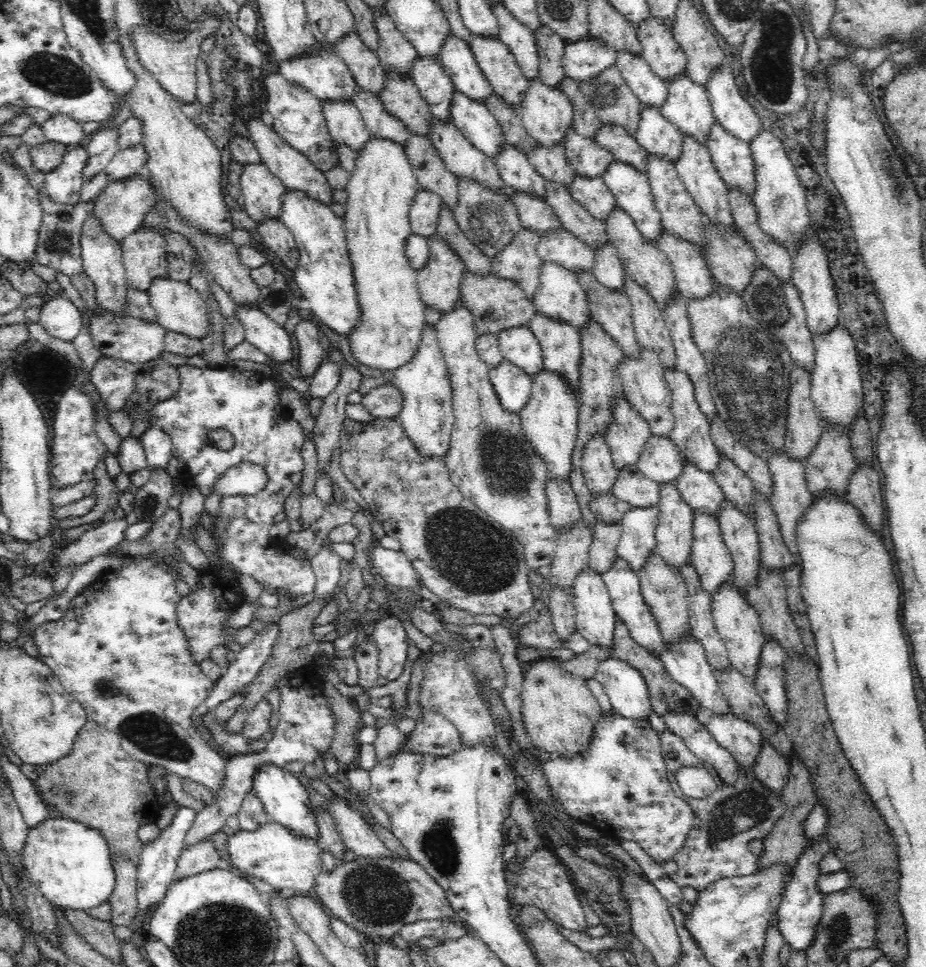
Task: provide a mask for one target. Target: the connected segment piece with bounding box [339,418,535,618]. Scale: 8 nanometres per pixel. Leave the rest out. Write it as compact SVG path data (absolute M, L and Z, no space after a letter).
M347 418L340 433L340 468L347 476L348 480L354 484L366 501L366 508L372 516L382 524L385 535L398 539L401 542L401 551L408 557L413 567L420 574L421 582L430 591L439 596L450 606L458 608L473 615L496 615L500 618L515 618L526 610L530 610L534 605L534 595L529 585L529 568L524 558L524 545L514 536L514 533L504 528L498 522L488 517L483 510L472 504L460 491L459 488L450 480L450 471L446 468L445 461L439 458L424 458L417 448L412 444L408 435L404 432L402 424L396 419L374 419L372 426L358 423L356 420Z

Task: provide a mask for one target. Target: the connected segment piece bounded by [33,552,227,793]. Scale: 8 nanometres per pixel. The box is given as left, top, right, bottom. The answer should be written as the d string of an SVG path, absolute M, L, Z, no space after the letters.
M155 552L139 554L135 557L128 556L131 557L131 559L128 559L122 566L104 572L101 578L82 588L82 590L78 592L78 596L74 596L74 598L70 600L71 606L64 615L51 617L48 619L48 622L38 626L33 635L34 641L38 652L40 652L40 660L56 674L56 677L60 680L68 696L74 698L75 701L78 701L84 707L89 720L102 725L112 732L118 733L120 735L122 748L124 748L124 751L126 751L131 758L140 760L144 765L160 766L163 770L167 770L170 773L173 772L181 778L187 778L188 780L202 784L202 786L209 788L213 793L218 792L219 788L222 788L222 784L224 784L224 777L222 776L224 776L224 770L226 770L227 759L216 750L212 750L212 748L202 740L201 729L194 728L190 720L194 708L202 704L202 702L210 696L210 692L213 690L213 683L202 673L199 664L194 663L186 634L181 631L178 625L176 608L182 593L176 588L176 575L172 575L164 565L154 563L150 555L159 556L159 558L165 560L173 570L179 571L178 567L176 567L176 561L174 561L174 555L170 555L170 553Z

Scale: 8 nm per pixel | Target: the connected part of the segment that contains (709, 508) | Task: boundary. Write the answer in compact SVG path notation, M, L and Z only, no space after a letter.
M683 455L682 459L684 459L685 464L684 468L682 468L682 476L678 476L678 478L676 478L677 489L682 500L685 500L686 504L690 505L693 514L714 514L713 517L717 518L718 512L722 510L722 505L720 504L722 504L722 500L726 499L720 485L717 483L713 474L710 474L709 472L702 472L702 469L696 468L688 459L683 458Z

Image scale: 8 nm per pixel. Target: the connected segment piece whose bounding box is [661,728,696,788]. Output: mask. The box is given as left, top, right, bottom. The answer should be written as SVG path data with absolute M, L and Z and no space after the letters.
M664 730L661 734L662 757L665 758L667 777L672 786L676 787L676 772L691 763L696 763L696 756L688 751L684 741L679 736L672 734L669 730Z

